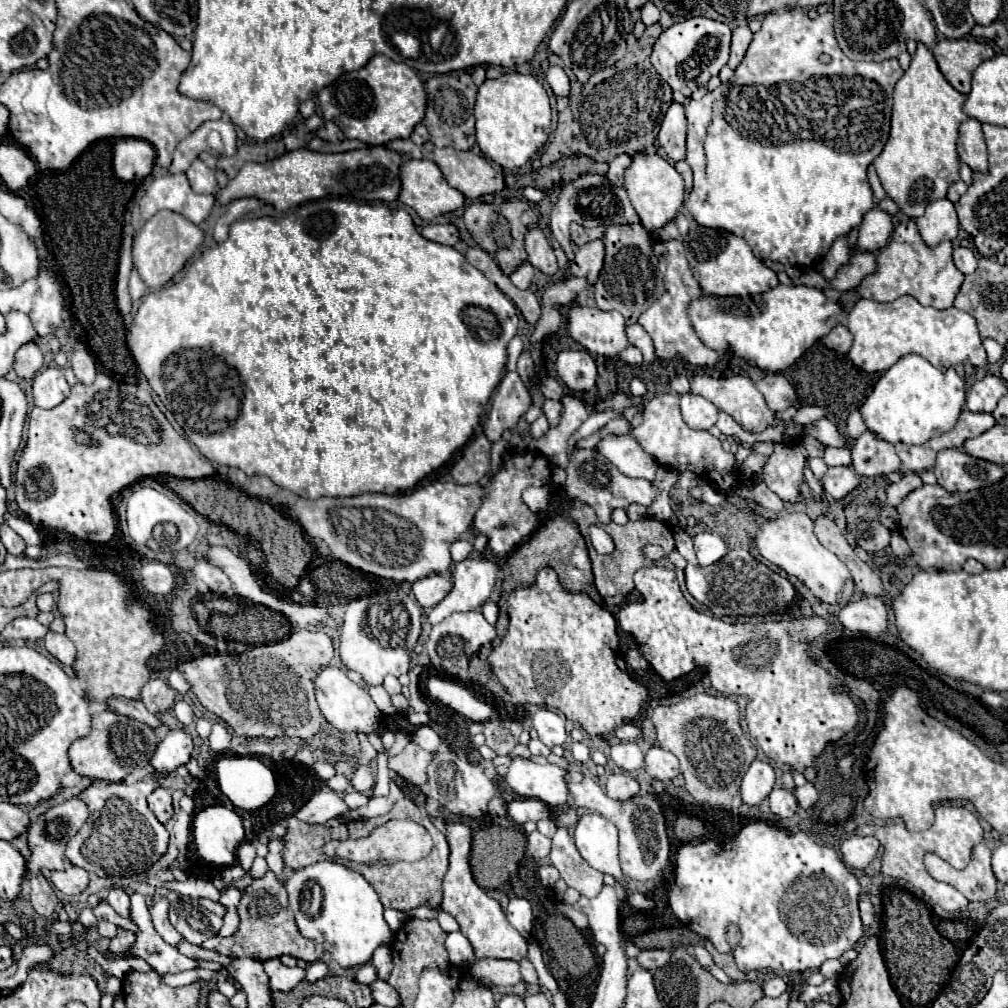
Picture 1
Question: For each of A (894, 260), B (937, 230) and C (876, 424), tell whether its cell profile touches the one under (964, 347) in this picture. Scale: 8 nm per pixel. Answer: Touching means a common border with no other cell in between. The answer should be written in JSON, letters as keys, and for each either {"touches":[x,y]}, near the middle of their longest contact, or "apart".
{"A":{"touches":[912,297]},"B":"apart","C":{"touches":[924,359]}}

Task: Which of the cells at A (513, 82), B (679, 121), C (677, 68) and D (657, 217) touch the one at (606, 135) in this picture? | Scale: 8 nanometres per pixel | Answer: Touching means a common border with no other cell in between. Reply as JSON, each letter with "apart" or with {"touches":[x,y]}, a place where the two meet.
{"A":{"touches":[545,144]},"B":{"touches":[660,119]},"C":{"touches":[654,67]},"D":{"touches":[642,151]}}

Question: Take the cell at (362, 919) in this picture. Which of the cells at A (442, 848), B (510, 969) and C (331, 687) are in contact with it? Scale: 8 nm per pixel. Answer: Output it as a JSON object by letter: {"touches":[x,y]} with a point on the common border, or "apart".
{"A":{"touches":[374,891]},"B":"apart","C":"apart"}

